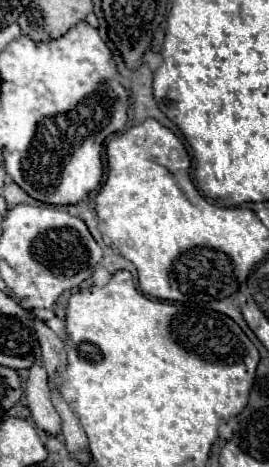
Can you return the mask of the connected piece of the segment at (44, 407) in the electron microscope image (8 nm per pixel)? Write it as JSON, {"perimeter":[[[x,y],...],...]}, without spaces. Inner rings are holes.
{"perimeter":[[[42,361],[34,363],[34,367],[30,367],[30,377],[28,377],[28,385],[26,385],[26,399],[28,399],[28,407],[32,411],[32,419],[36,421],[36,425],[42,431],[46,431],[48,435],[60,435],[62,421],[50,401],[48,375],[46,375]]]}

